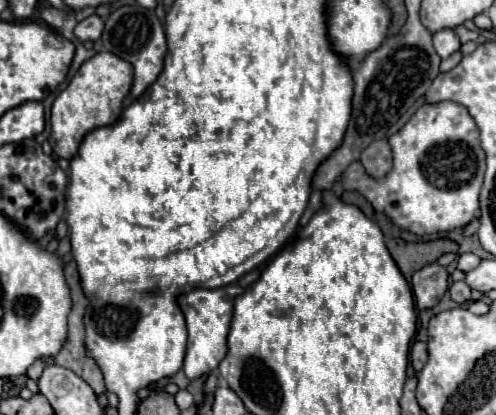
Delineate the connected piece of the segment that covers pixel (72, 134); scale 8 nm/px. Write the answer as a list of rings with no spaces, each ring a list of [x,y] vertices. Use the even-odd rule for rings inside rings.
[[[103,51],[103,53],[97,53],[91,59],[87,59],[79,67],[79,71],[71,79],[71,83],[53,101],[51,137],[49,137],[53,153],[57,157],[71,159],[77,153],[79,143],[83,141],[83,137],[89,131],[117,121],[117,117],[121,115],[121,109],[123,109],[123,101],[127,99],[127,95],[131,91],[131,83],[133,83],[133,67],[127,61],[119,59],[117,55]]]

